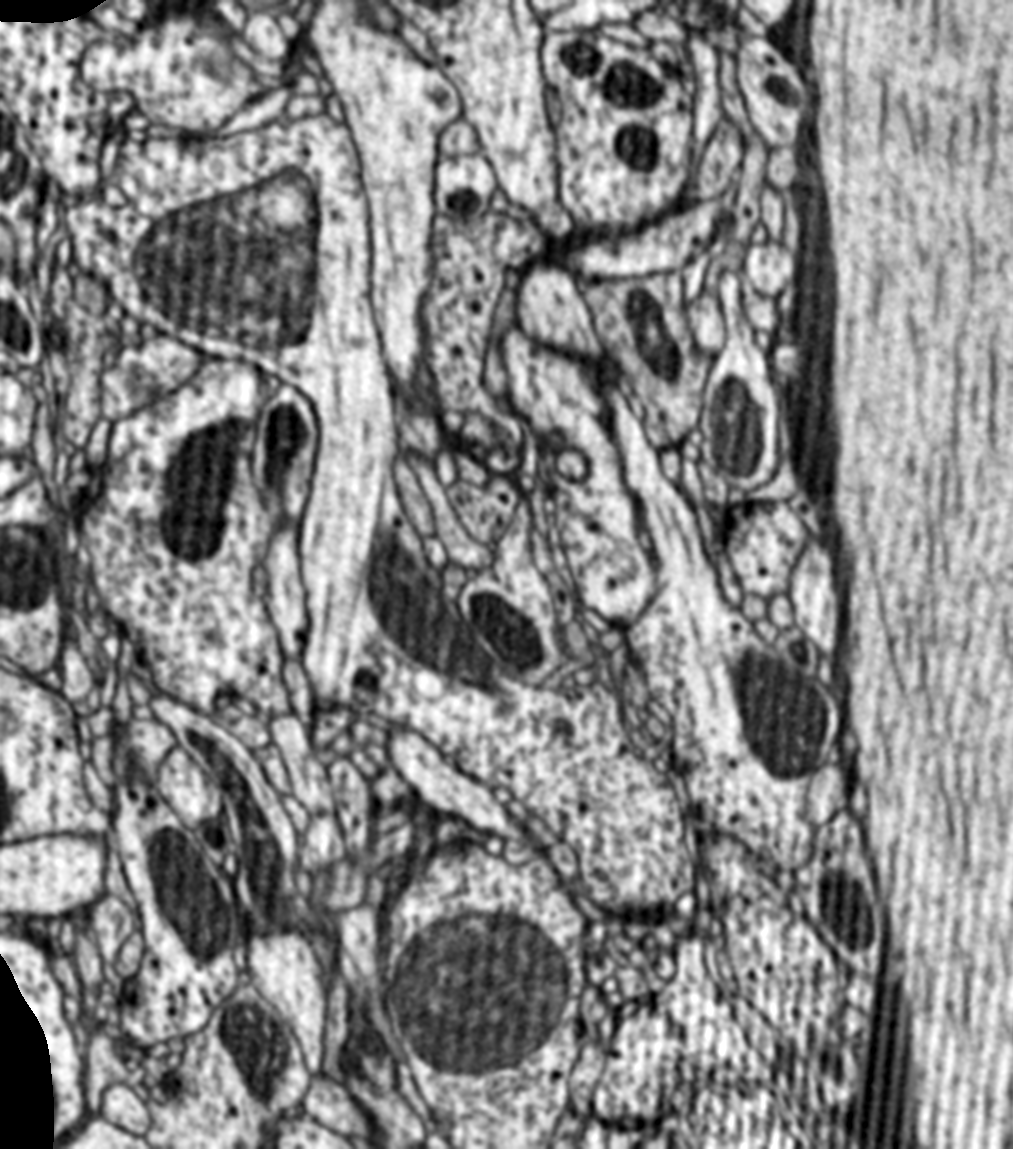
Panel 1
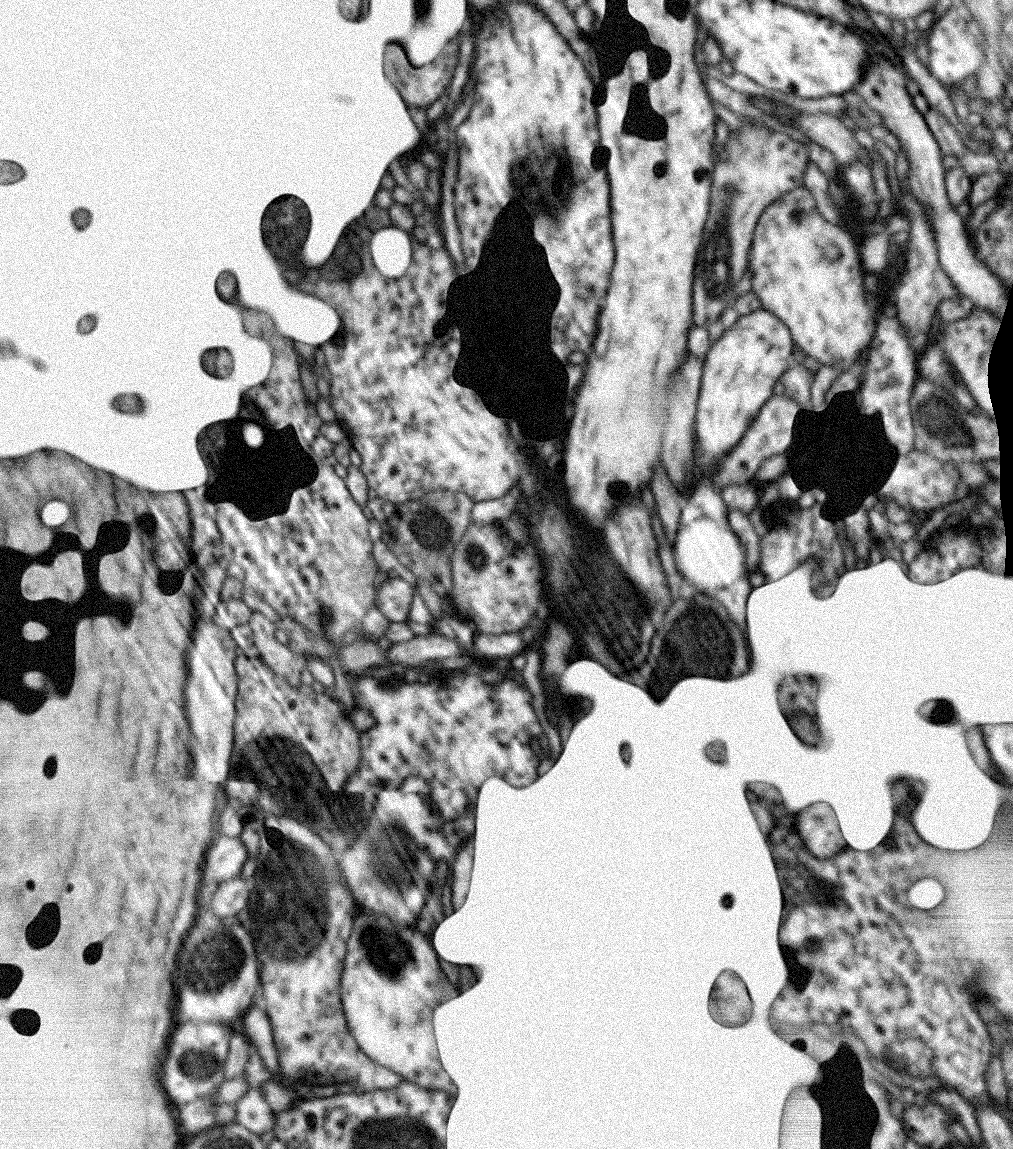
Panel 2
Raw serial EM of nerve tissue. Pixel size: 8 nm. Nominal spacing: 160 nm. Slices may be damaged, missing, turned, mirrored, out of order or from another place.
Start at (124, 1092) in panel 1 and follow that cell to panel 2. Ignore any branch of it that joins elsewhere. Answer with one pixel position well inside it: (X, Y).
(956, 45)

